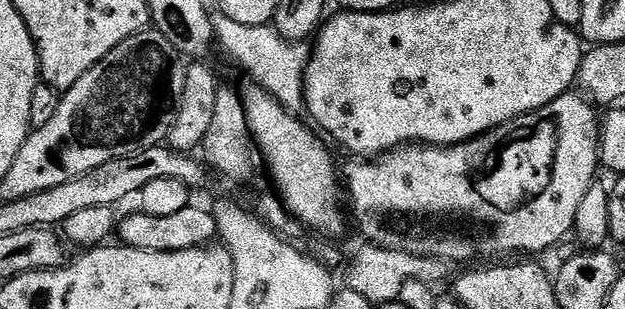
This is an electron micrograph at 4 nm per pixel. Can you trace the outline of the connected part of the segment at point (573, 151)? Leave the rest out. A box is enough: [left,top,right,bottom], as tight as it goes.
[345,93,601,265]

